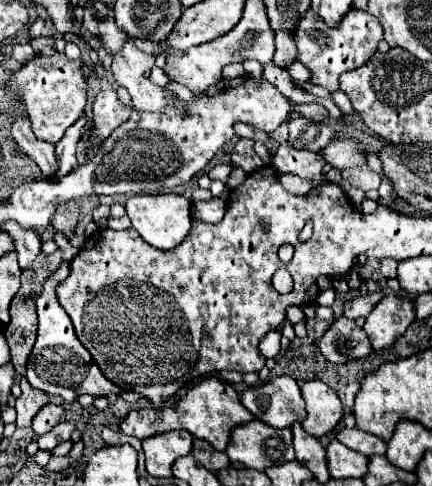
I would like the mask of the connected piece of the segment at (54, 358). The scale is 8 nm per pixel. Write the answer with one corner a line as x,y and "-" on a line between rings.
63,262
59,266
59,270
55,270
43,284
43,292
37,298
37,314
51,314
53,318
39,318
39,334
37,334
37,342
33,346
31,358
27,362
27,380
31,382
31,386
51,394
51,396
59,396
67,402
77,400
77,396
81,394
91,394
91,396
109,396
109,394
121,394
121,388
115,386
111,380
107,380
103,376
103,372
99,370
99,366
95,364
95,360
91,358
91,354
85,350
85,346
79,342
75,330
73,330
73,322
67,316
67,312
61,308
61,304
57,302
57,294
55,288
69,276
71,272
71,262

